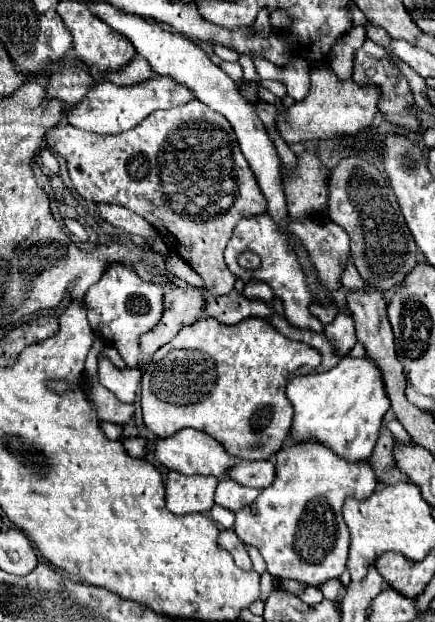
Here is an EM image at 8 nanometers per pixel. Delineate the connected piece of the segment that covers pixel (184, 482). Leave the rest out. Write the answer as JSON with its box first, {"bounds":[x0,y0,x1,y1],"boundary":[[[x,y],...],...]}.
{"bounds":[165,471,217,515],"boundary":[[[171,471],[165,483],[167,509],[175,515],[207,513],[215,505],[213,495],[217,483],[217,477],[183,477]]]}

